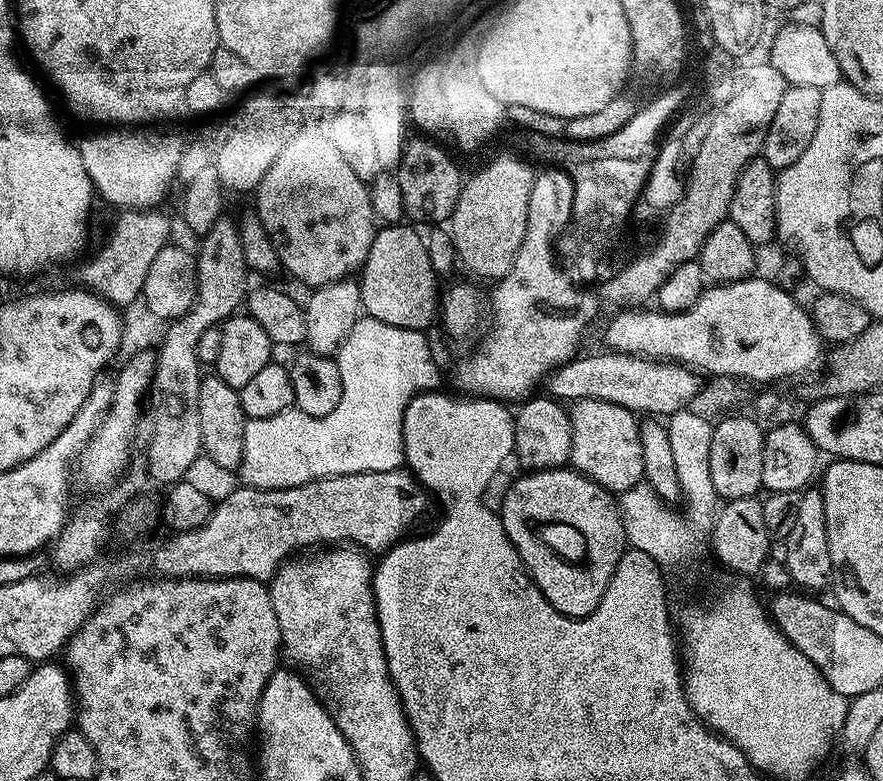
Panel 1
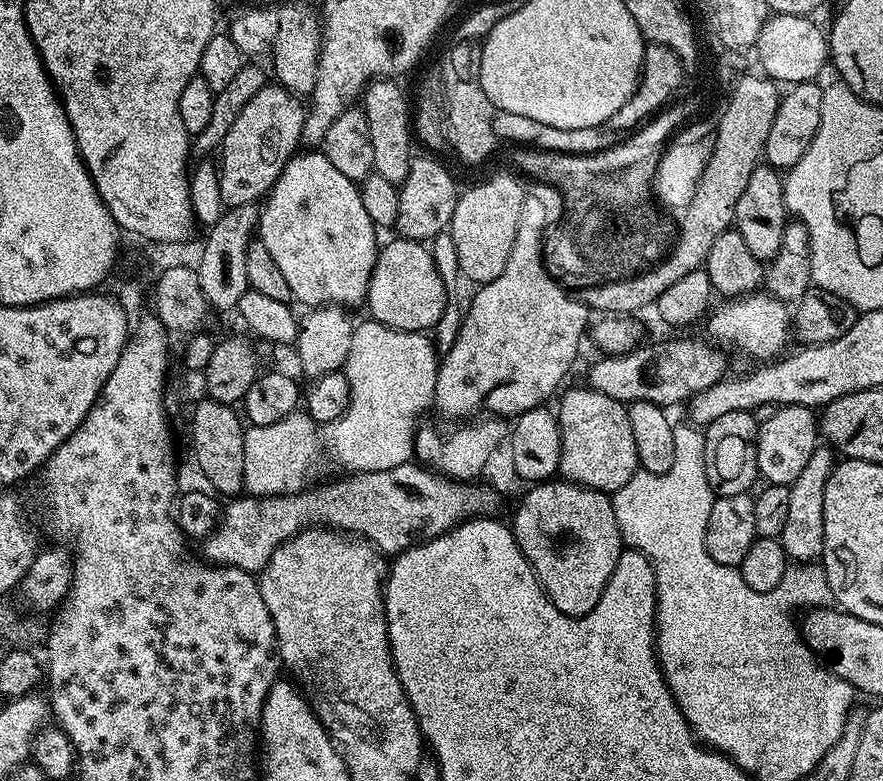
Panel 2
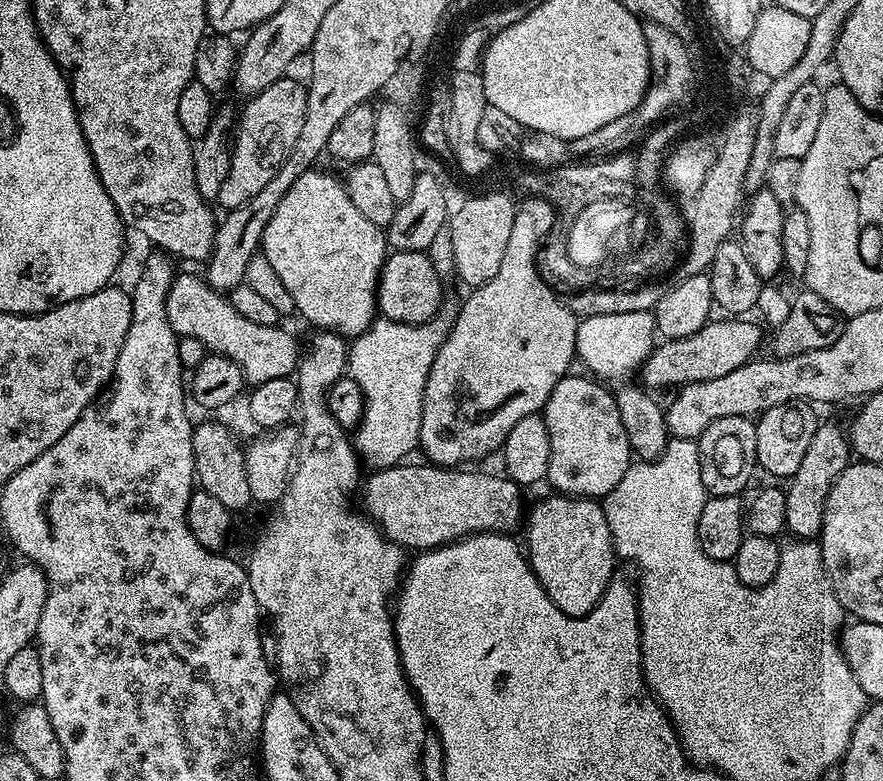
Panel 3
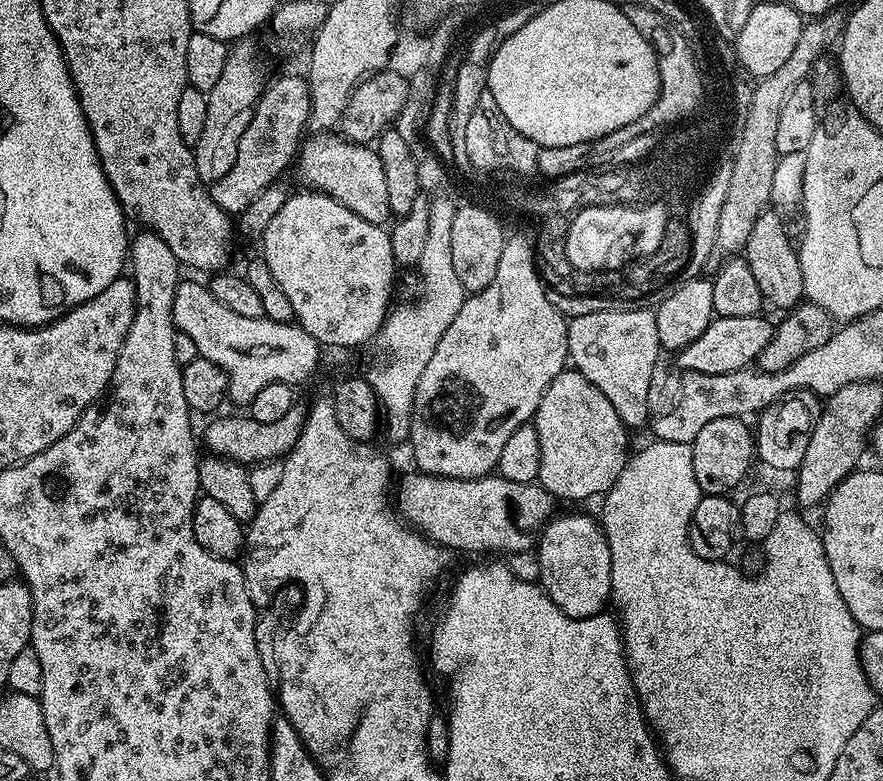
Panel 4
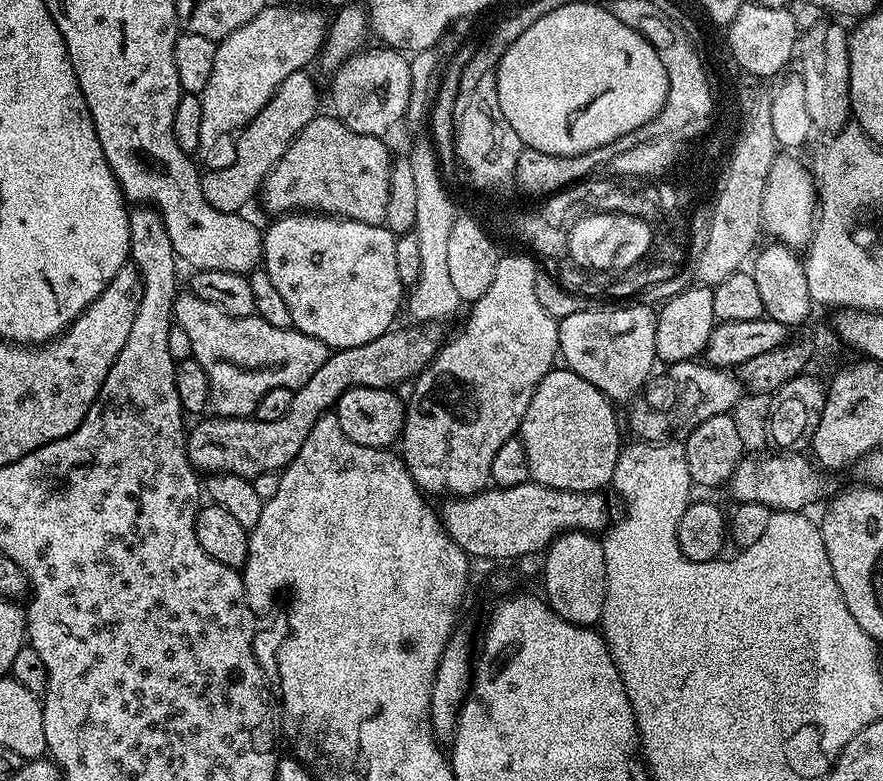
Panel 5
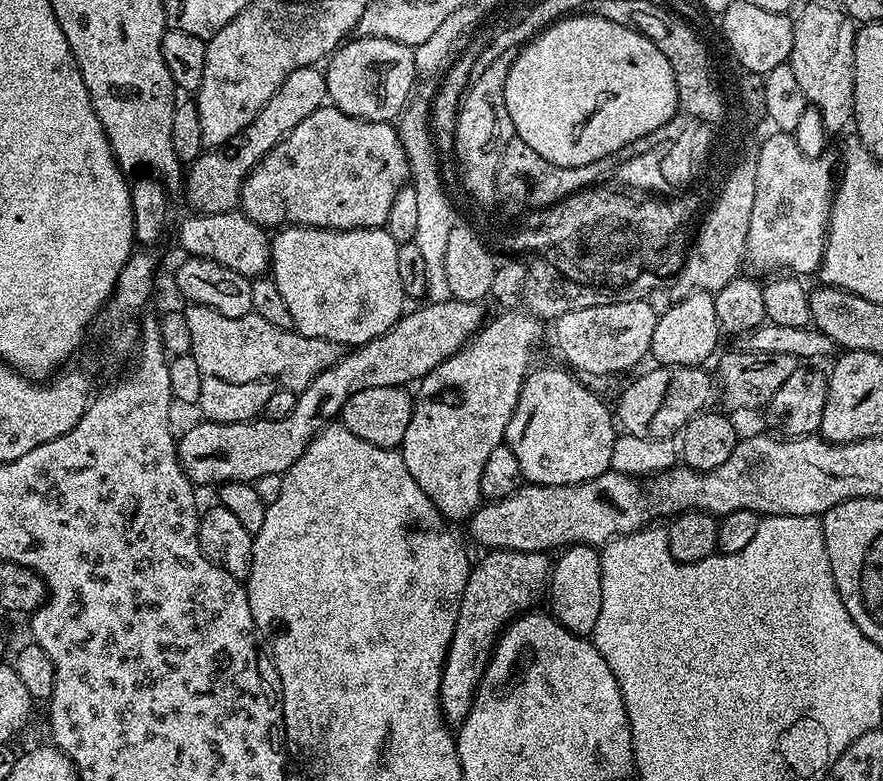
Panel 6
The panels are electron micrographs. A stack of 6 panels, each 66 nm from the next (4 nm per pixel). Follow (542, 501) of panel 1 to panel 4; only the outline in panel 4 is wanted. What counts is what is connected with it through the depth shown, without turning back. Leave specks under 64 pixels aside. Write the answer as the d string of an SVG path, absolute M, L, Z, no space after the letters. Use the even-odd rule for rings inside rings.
M580 512L553 515L538 537L535 556L540 567L540 587L570 618L590 618L605 611L612 594L610 546L599 519L591 520Z

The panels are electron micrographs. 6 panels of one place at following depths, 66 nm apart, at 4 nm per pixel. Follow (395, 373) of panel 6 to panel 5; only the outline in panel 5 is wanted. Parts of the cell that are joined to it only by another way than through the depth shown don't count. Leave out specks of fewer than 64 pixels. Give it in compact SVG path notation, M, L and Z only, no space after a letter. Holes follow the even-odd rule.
M432 322L423 326L412 326L416 328L393 327L386 334L382 334L373 340L353 343L351 346L344 346L341 352L333 351L318 370L314 370L314 378L310 382L299 385L293 391L290 410L282 414L282 418L277 418L275 422L262 422L255 418L245 418L242 416L218 416L209 415L209 420L200 420L196 425L187 429L188 437L188 457L192 467L200 474L215 474L217 472L229 472L235 476L247 476L255 478L267 472L279 473L288 467L289 462L302 450L302 442L310 435L310 430L314 430L314 422L318 422L325 412L335 409L338 398L346 390L357 386L370 386L371 388L392 388L400 384L403 380L407 382L415 381L416 377L427 368L428 363L434 359L436 353L440 351L445 343L446 336L439 332L437 325Z

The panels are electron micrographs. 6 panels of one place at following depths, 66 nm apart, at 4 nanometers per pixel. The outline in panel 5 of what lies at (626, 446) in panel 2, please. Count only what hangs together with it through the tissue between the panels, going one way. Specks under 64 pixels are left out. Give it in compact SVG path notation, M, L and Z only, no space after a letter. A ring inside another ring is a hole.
M556 366L547 372L534 390L534 398L530 398L530 406L518 433L518 439L526 446L526 462L530 466L531 479L547 488L566 490L569 494L593 494L599 488L607 489L612 482L614 466L618 466L622 447L620 424L612 408L615 408L613 401L567 366Z

